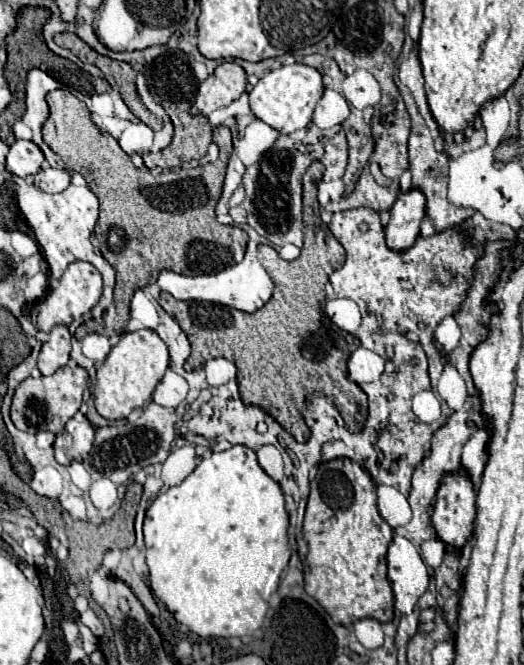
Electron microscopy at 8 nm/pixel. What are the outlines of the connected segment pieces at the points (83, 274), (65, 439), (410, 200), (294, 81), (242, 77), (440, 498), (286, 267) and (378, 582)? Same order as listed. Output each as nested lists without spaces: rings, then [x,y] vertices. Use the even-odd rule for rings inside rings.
[[[73,262],[71,266],[67,266],[65,274],[61,276],[59,286],[53,288],[36,307],[39,310],[37,328],[41,332],[49,332],[57,324],[69,326],[75,318],[87,314],[99,302],[99,298],[101,298],[101,274],[89,262]]]
[[[83,414],[73,416],[65,424],[65,428],[57,434],[57,440],[53,444],[55,460],[65,466],[75,460],[81,462],[91,452],[93,438],[95,438],[95,428],[91,426],[91,422]]]
[[[409,190],[407,194],[399,194],[389,212],[391,220],[385,228],[387,248],[393,252],[405,252],[419,236],[419,224],[425,218],[425,198],[419,190]]]
[[[291,64],[291,66],[281,66],[279,70],[267,72],[249,92],[249,104],[253,114],[273,126],[281,134],[293,134],[295,130],[307,128],[311,124],[313,110],[317,106],[317,100],[323,94],[323,82],[321,74],[305,64]]]
[[[223,62],[201,84],[191,114],[211,114],[221,106],[229,106],[247,90],[247,74],[237,62]]]
[[[459,472],[443,478],[443,486],[437,490],[437,500],[431,516],[431,524],[439,540],[451,548],[461,550],[473,534],[475,522],[475,492],[471,480]]]
[[[307,228],[305,244],[303,244],[301,256],[297,260],[293,260],[293,262],[283,260],[275,252],[273,246],[259,246],[259,258],[261,258],[265,270],[269,272],[271,280],[275,282],[275,289],[265,306],[251,314],[235,309],[228,310],[221,305],[209,302],[179,302],[179,300],[171,298],[171,294],[161,292],[161,298],[159,298],[161,308],[179,322],[179,326],[183,328],[183,332],[187,334],[187,338],[191,342],[191,356],[185,362],[187,370],[203,364],[211,356],[224,357],[235,362],[241,400],[245,404],[255,404],[255,406],[267,410],[267,414],[271,414],[297,442],[305,442],[309,435],[309,429],[301,418],[301,408],[305,402],[303,396],[309,396],[313,392],[319,392],[319,394],[331,398],[337,404],[337,410],[343,416],[347,428],[351,432],[361,432],[367,422],[367,396],[355,382],[349,380],[349,374],[347,374],[347,360],[351,354],[353,336],[345,334],[343,330],[337,330],[337,326],[333,322],[326,322],[324,313],[327,302],[325,284],[329,282],[330,275],[345,262],[343,246],[330,232],[325,233],[317,228]],[[265,348],[267,348],[269,356],[265,354]],[[245,358],[247,358],[247,366],[251,366],[251,369],[243,369]]]
[[[349,458],[321,462],[311,478],[302,536],[309,544],[304,563],[304,588],[331,614],[337,624],[349,626],[361,618],[391,622],[393,590],[387,578],[387,546],[393,528],[377,510],[377,486],[363,468]]]

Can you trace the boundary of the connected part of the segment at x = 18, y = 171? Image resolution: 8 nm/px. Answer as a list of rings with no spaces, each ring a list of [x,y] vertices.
[[[15,140],[15,144],[11,146],[9,154],[7,154],[7,170],[15,176],[33,176],[41,170],[43,164],[43,152],[37,144],[29,142],[29,140]]]

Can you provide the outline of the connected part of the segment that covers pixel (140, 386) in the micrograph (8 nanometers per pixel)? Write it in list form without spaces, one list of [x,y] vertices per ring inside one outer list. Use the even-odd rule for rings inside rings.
[[[137,330],[121,336],[111,348],[103,366],[97,370],[95,382],[95,408],[107,420],[123,420],[131,410],[145,406],[151,400],[155,386],[161,382],[169,366],[169,352],[165,342],[153,330]]]

